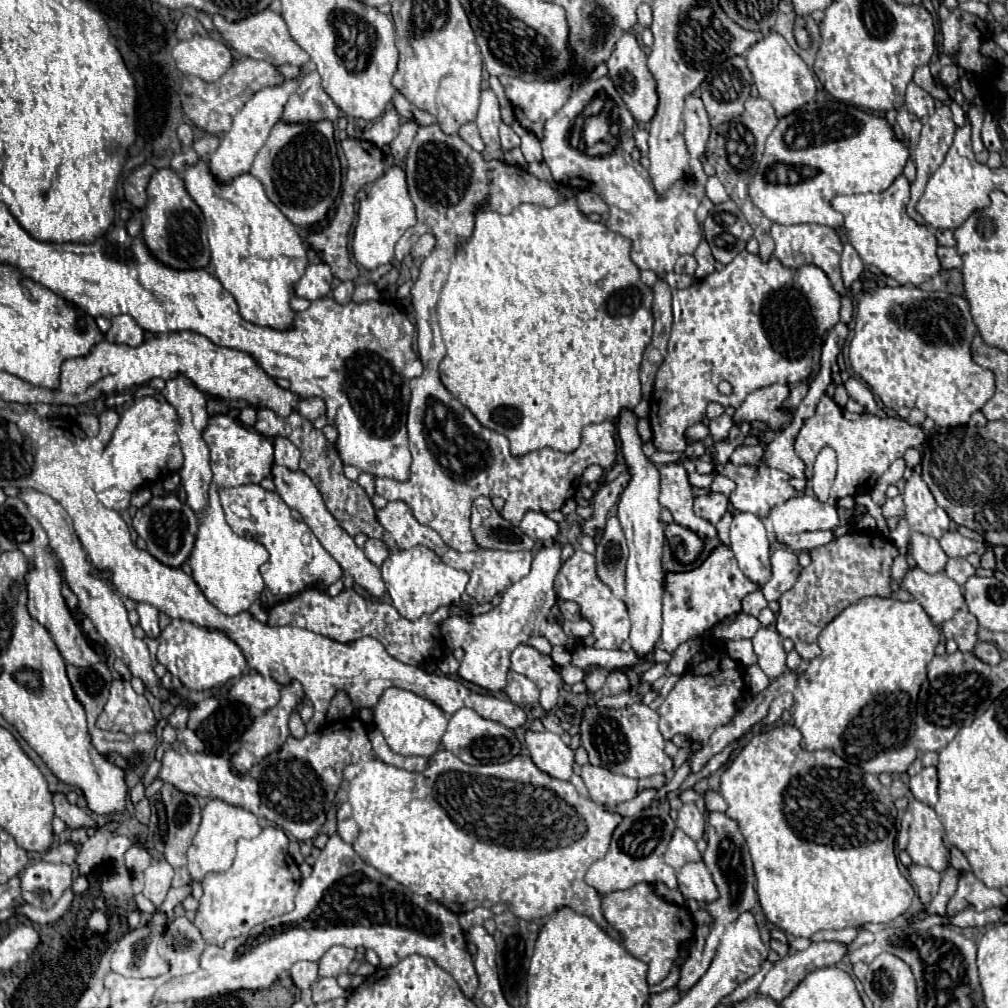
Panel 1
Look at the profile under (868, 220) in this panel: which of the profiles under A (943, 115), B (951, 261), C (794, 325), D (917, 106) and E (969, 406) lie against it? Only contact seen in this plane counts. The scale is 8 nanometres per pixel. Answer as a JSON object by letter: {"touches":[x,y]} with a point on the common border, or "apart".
{"A":{"touches":[906,208]},"B":{"touches":[938,258]},"C":"apart","D":"apart","E":{"touches":[908,284]}}

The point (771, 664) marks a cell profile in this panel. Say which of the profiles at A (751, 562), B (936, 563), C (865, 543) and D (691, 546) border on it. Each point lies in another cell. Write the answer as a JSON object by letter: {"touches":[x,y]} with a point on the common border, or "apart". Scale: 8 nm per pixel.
{"A":"apart","B":"apart","C":{"touches":[778,631]},"D":"apart"}

